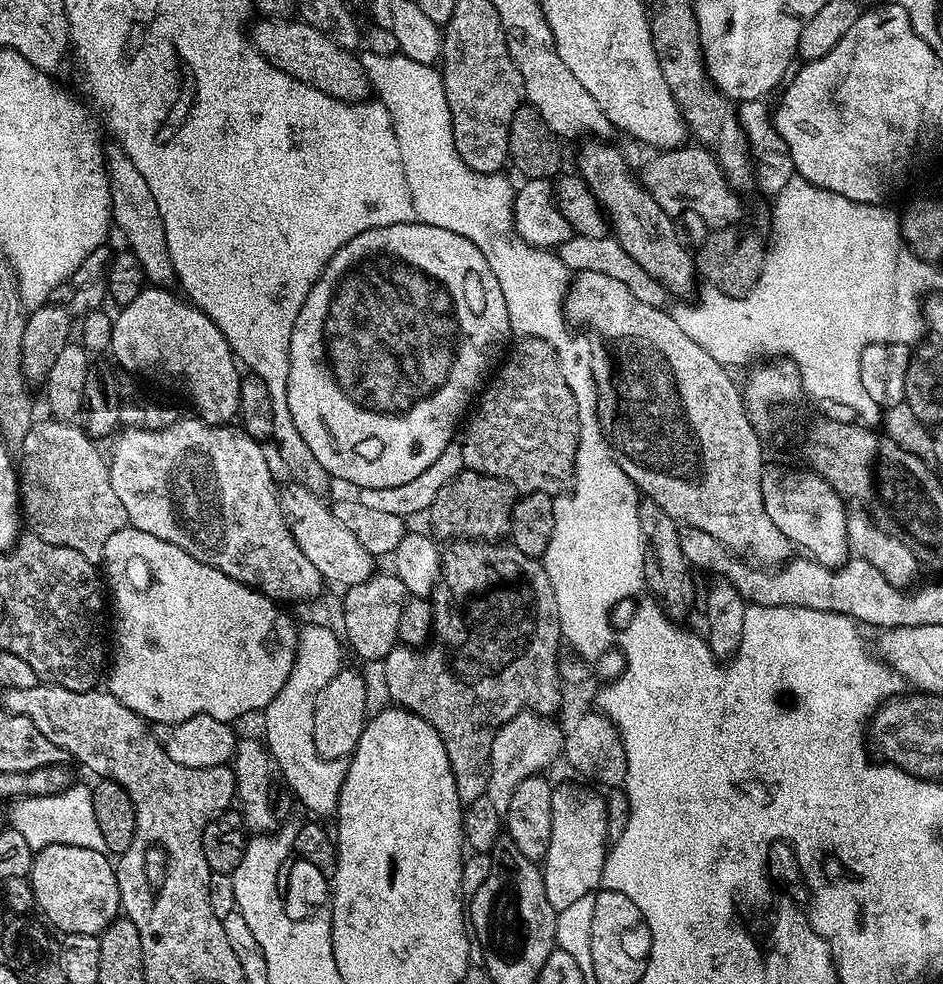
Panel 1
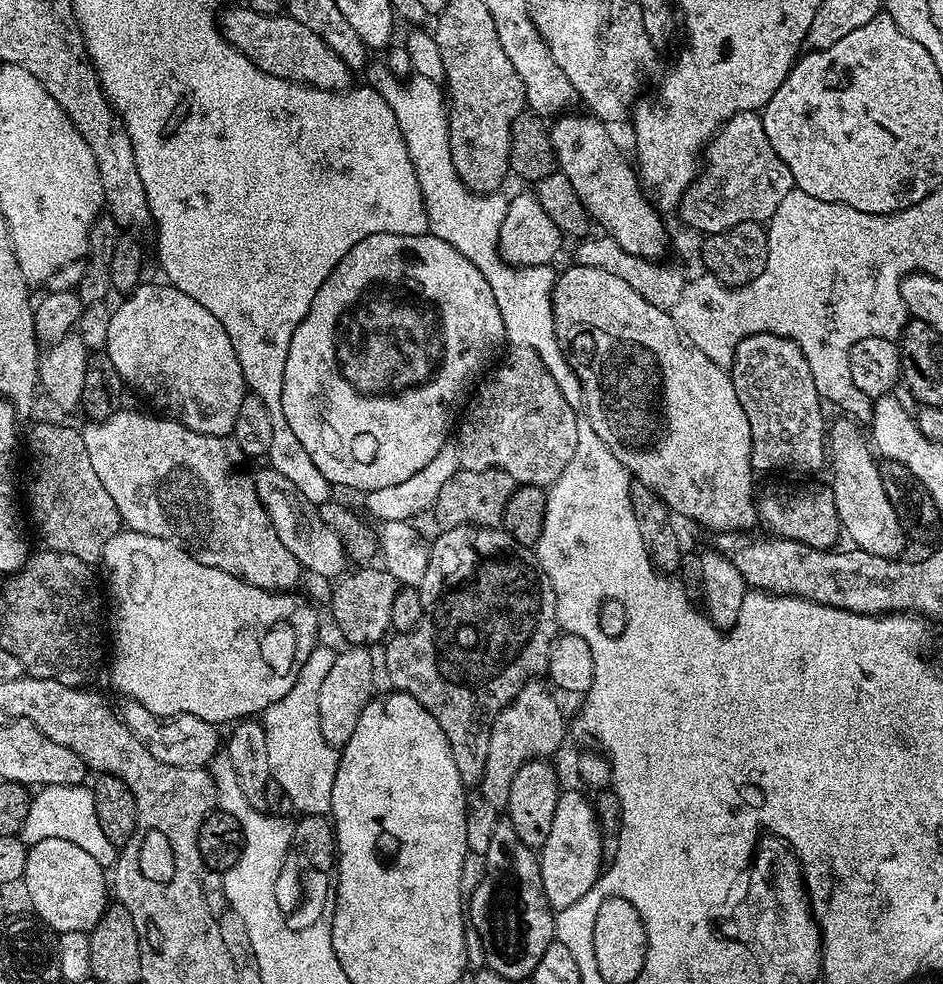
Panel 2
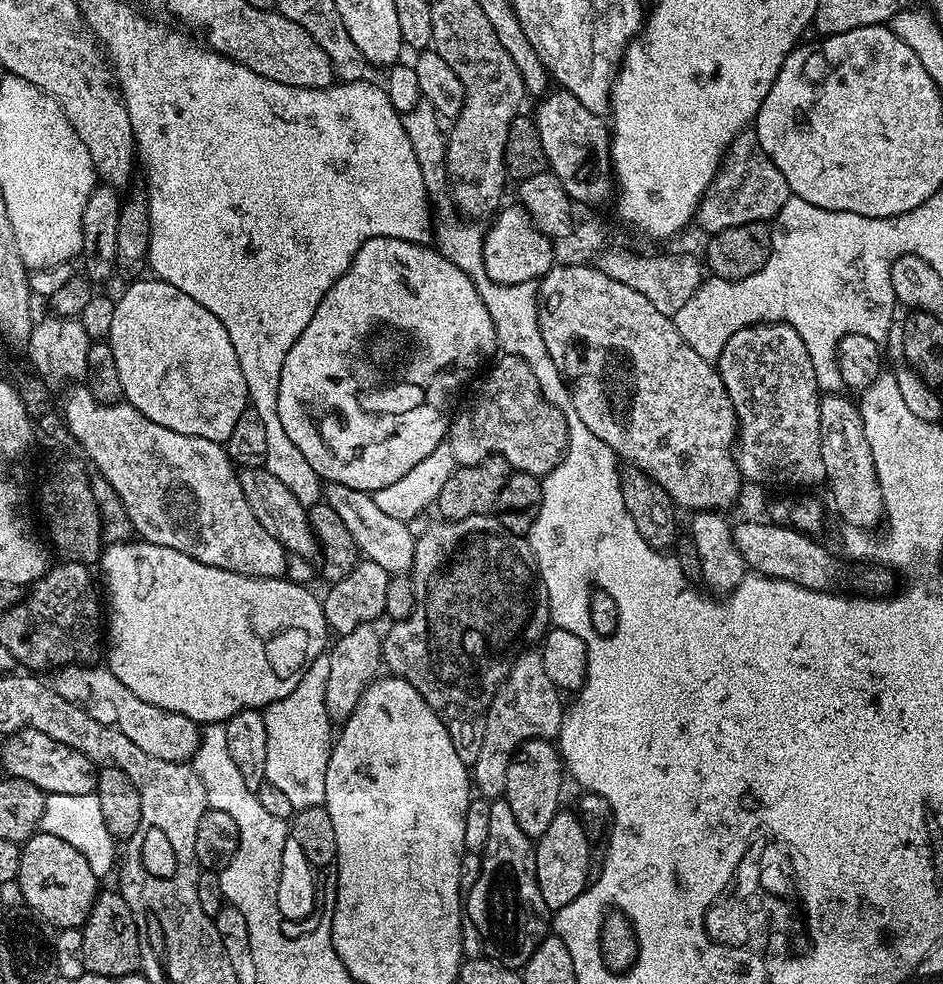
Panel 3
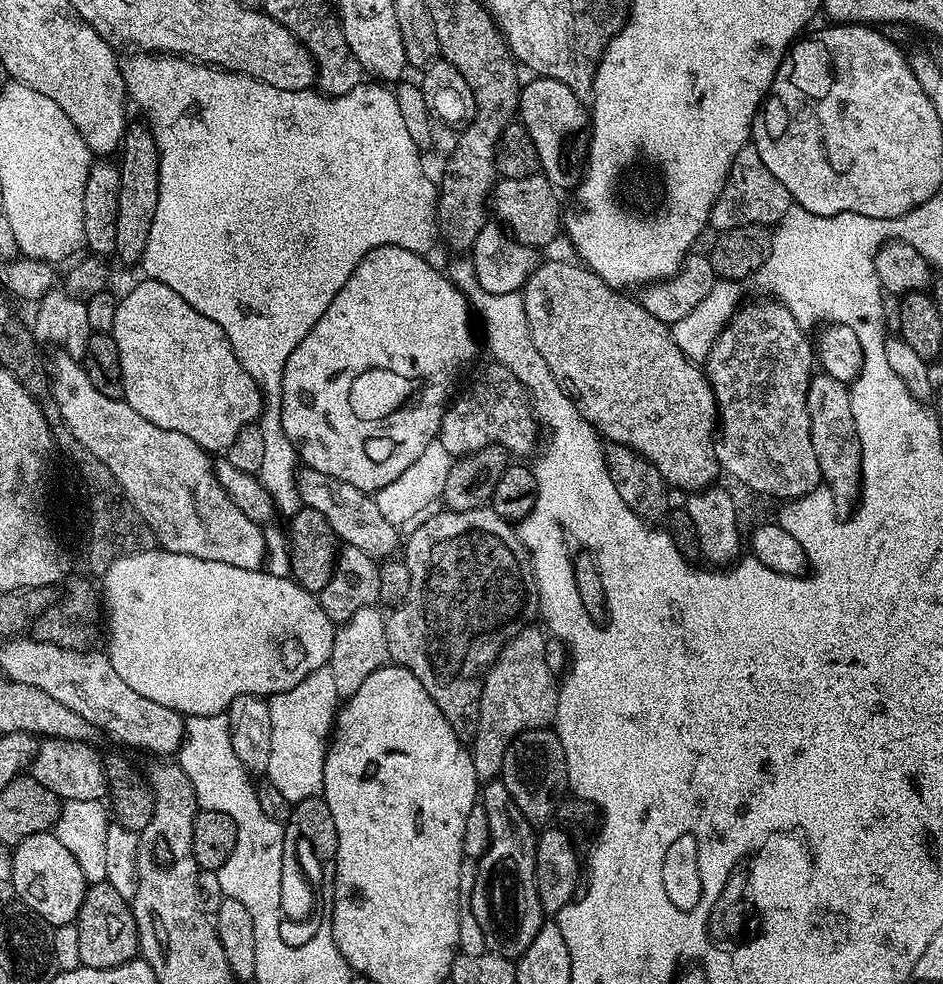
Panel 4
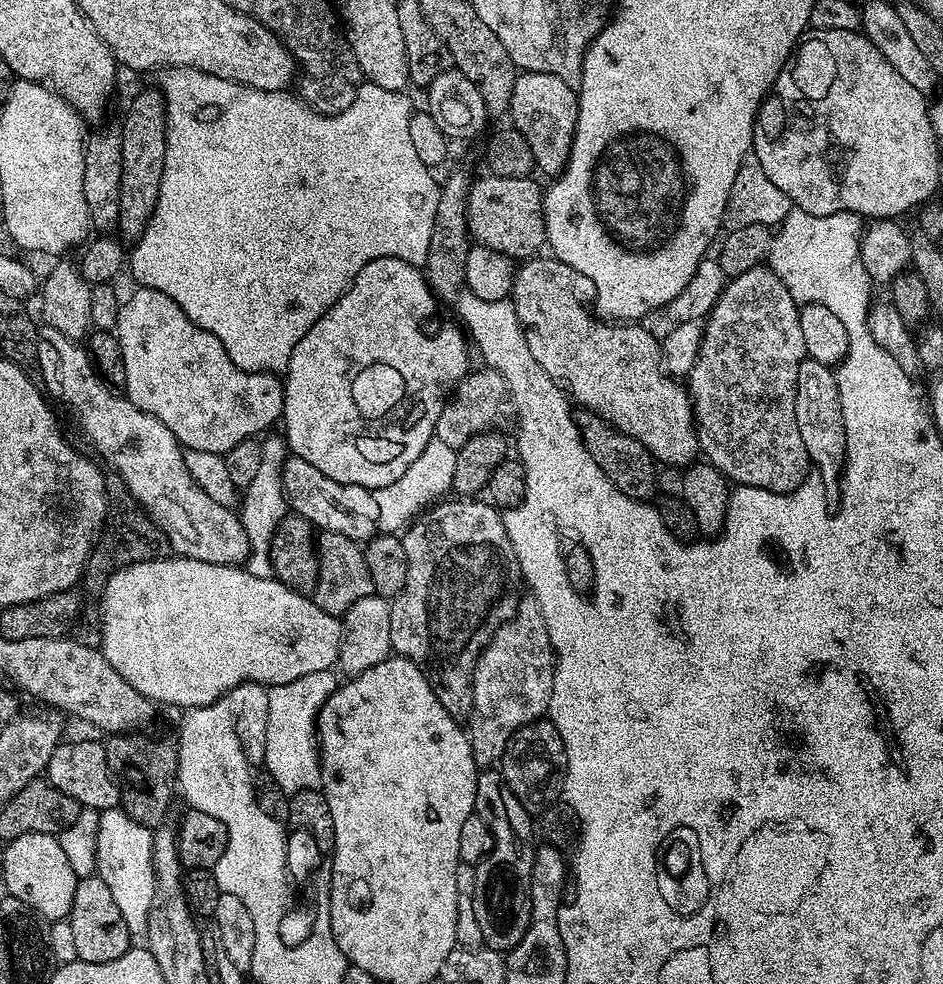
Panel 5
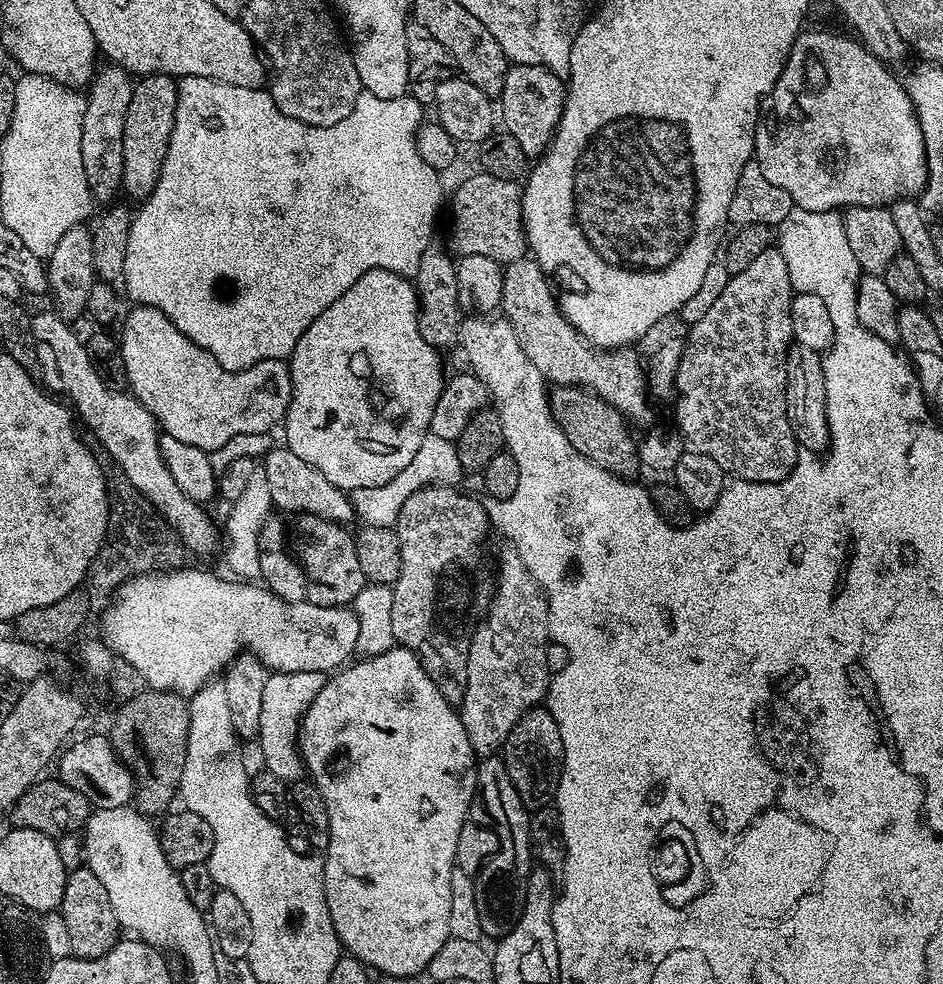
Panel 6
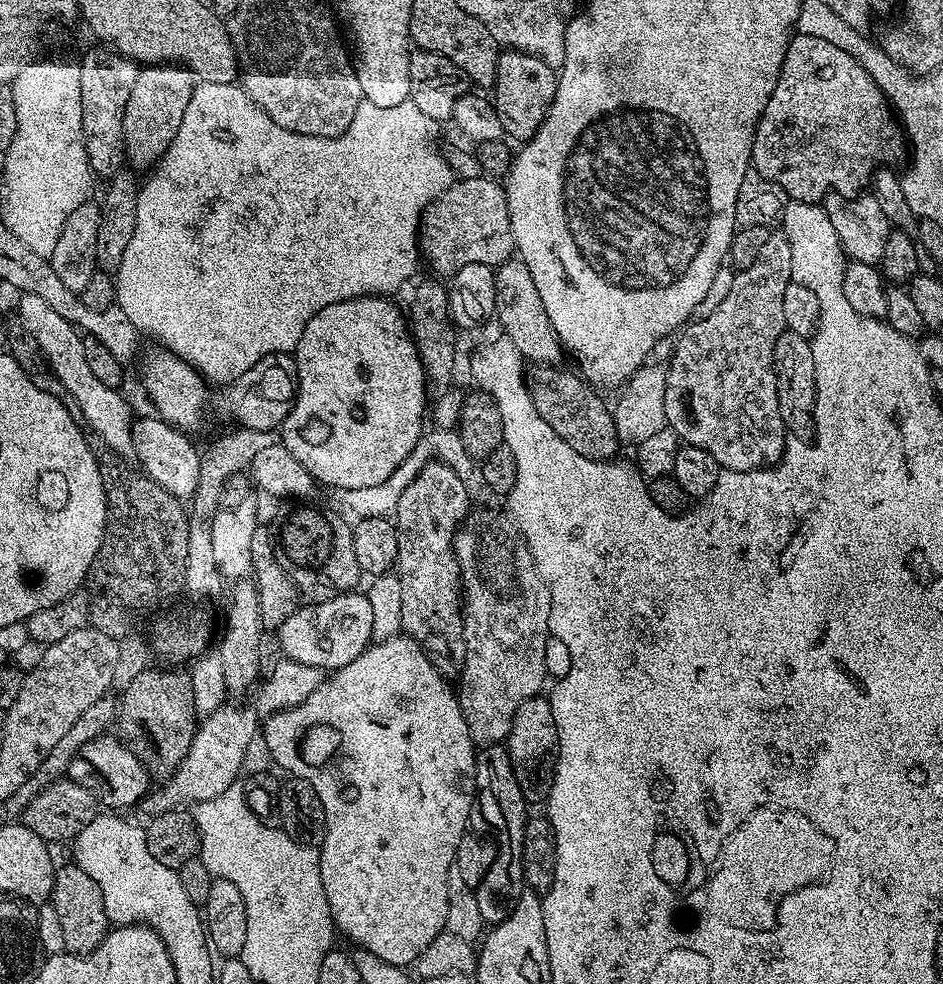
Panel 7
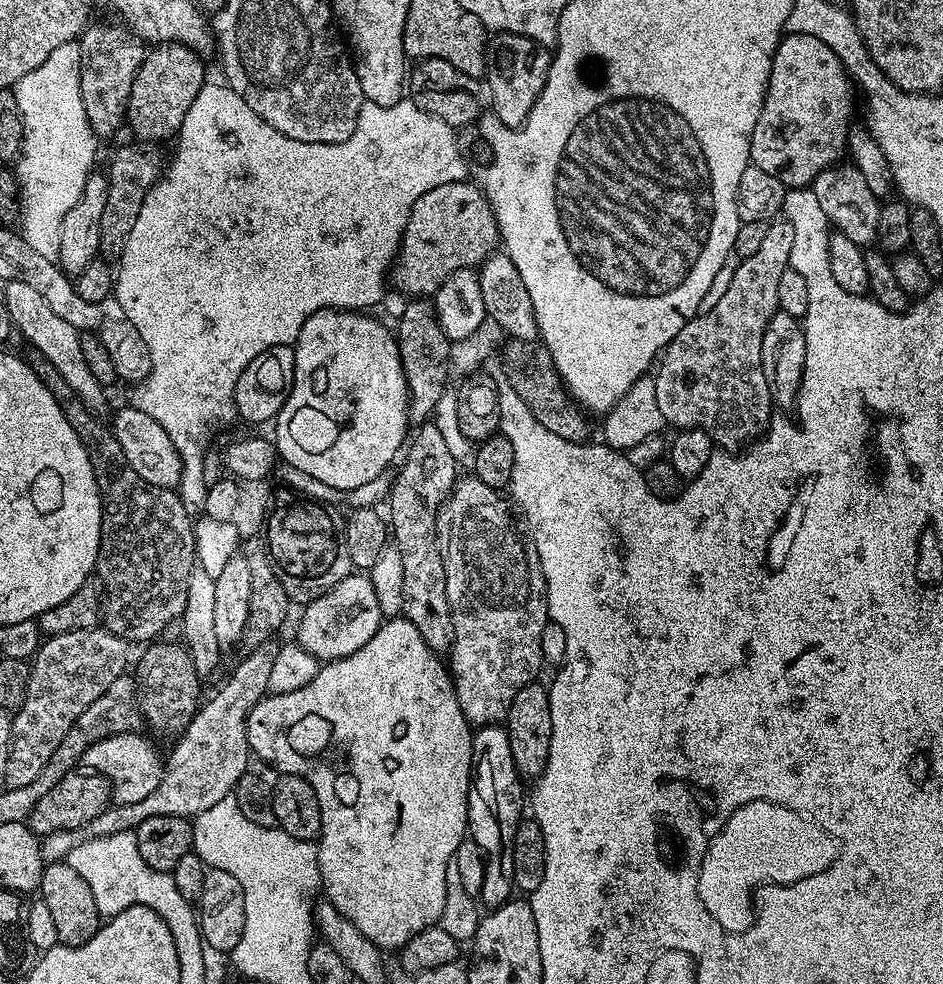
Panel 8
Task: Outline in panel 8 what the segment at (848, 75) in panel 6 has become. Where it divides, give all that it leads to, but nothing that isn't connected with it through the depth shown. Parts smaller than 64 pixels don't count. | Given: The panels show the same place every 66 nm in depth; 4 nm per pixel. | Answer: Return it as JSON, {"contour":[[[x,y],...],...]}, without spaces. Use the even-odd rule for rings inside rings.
{"contour":[[[788,32],[776,47],[764,105],[751,136],[750,162],[774,174],[785,189],[807,189],[827,168],[841,163],[852,120],[854,85],[838,54],[810,34]]]}

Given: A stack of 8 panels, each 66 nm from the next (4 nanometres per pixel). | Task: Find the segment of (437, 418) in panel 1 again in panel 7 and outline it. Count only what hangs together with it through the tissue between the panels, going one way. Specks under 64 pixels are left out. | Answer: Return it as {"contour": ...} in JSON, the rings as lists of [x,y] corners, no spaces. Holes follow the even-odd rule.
{"contour":[[[384,294],[374,296],[359,296],[353,300],[334,302],[326,306],[310,322],[306,322],[306,330],[302,330],[302,338],[295,350],[296,358],[296,399],[292,402],[287,418],[282,425],[282,443],[302,466],[312,476],[317,485],[329,484],[333,490],[357,490],[364,486],[377,486],[378,482],[386,482],[390,474],[403,460],[414,450],[414,446],[425,435],[424,416],[426,420],[426,409],[430,404],[430,389],[426,383],[424,374],[424,361],[421,360],[419,352],[416,351],[416,341],[412,339],[408,331],[408,322],[402,308]]]}

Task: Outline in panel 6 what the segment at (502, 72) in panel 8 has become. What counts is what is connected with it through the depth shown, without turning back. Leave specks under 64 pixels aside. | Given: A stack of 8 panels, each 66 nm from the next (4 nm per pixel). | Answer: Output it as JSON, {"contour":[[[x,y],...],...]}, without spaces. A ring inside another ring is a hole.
{"contour":[[[512,64],[509,67],[498,97],[498,116],[504,119],[503,131],[513,136],[528,158],[539,158],[547,152],[552,133],[564,113],[565,95],[565,81],[543,66]]]}

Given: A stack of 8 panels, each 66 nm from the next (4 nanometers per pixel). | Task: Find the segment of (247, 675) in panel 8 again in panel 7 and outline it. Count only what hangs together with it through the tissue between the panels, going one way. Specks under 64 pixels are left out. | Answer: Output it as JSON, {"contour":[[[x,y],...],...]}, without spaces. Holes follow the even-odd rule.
{"contour":[[[225,706],[217,712],[207,713],[199,721],[190,750],[163,785],[164,792],[153,791],[145,796],[142,808],[145,808],[148,814],[155,814],[175,809],[177,806],[195,806],[204,800],[216,798],[218,794],[222,794],[222,790],[237,783],[236,775],[248,756],[248,747],[255,736],[257,739],[258,720],[256,724],[255,718],[248,712],[239,712],[236,708]]]}

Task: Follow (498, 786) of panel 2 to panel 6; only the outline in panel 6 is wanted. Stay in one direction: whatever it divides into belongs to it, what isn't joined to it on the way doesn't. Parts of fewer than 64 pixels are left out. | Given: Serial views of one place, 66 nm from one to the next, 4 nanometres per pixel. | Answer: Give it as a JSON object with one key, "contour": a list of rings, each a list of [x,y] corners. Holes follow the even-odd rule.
{"contour":[[[514,550],[500,556],[500,577],[494,584],[494,595],[482,623],[472,634],[470,654],[466,662],[464,701],[458,706],[460,721],[470,738],[477,757],[495,756],[503,749],[510,730],[530,709],[537,707],[548,695],[548,644],[550,645],[550,601],[543,588],[526,570],[522,558]]]}

